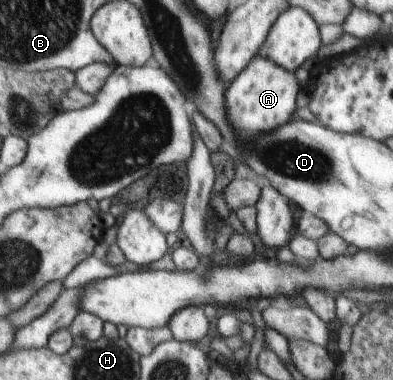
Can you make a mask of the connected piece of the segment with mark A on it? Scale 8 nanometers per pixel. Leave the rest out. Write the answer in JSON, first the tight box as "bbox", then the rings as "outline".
{"bbox":[224,54,302,142],"outline":[[[256,54],[245,69],[229,82],[224,93],[228,117],[238,138],[250,142],[259,134],[286,124],[295,111],[295,100],[302,87],[294,72],[277,65],[272,59]]]}

